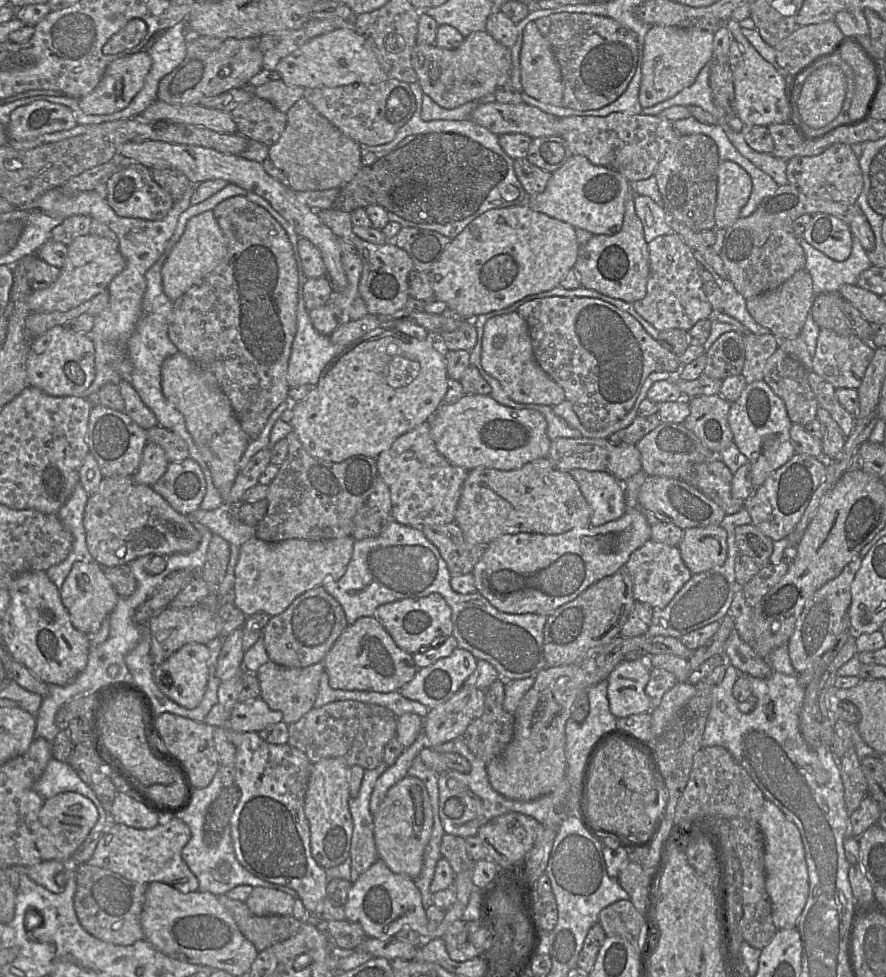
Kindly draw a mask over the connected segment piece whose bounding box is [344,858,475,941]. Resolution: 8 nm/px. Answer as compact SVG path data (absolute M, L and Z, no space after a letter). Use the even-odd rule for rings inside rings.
M378 858L369 869L351 884L344 905L346 920L361 924L369 938L388 939L395 937L403 928L409 928L417 932L425 941L442 938L452 923L462 919L470 894L475 887L472 879L472 870L465 870L455 875L453 887L457 895L456 901L445 912L445 917L436 930L429 931L422 896L414 880L405 875L392 872L385 862Z

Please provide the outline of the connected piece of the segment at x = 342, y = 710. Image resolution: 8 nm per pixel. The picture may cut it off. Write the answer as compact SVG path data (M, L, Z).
M355 700L335 701L312 708L297 722L289 724L287 744L303 752L312 763L324 758L338 758L343 759L350 767L359 765L365 770L371 770L381 764L386 744L396 737L397 718L389 709L376 704Z

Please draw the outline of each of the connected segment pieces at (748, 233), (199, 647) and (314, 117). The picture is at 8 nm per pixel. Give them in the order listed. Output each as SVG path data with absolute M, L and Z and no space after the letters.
M787 183L779 186L772 195L763 199L750 216L740 217L731 227L726 229L719 255L724 263L728 279L734 285L736 291L745 299L749 299L778 288L797 271L805 269L805 254L798 237L793 232L792 224L795 219L803 214L814 215L817 213L836 216L846 224L852 222L855 217L863 217L864 215L856 203L834 202L813 198Z
M187 643L174 652L153 671L159 690L169 699L186 709L196 708L203 699L208 684L208 659L210 650L206 644Z
M304 97L287 112L285 130L279 140L269 146L268 158L283 169L286 183L295 192L341 188L362 167L362 149L323 117Z

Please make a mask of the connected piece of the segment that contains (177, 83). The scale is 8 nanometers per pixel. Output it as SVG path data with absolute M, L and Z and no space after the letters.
M199 36L187 44L183 62L160 82L157 100L172 105L195 105L233 88L242 88L263 69L259 38L214 38Z

